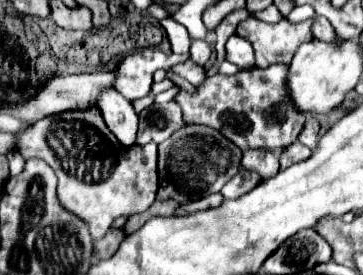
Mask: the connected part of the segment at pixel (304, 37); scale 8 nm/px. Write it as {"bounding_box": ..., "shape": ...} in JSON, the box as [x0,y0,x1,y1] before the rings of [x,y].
{"bounding_box":[237,18,311,68],"shape":[[[247,18],[237,26],[237,36],[251,42],[255,50],[255,66],[267,68],[271,64],[289,64],[295,50],[311,40],[311,20],[291,24],[283,18],[277,24],[265,24],[257,18]]]}

